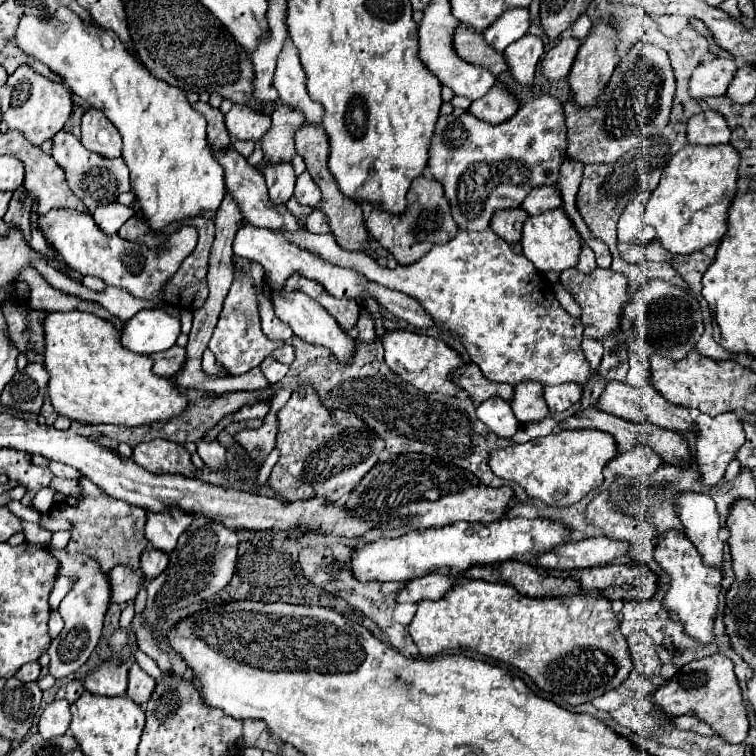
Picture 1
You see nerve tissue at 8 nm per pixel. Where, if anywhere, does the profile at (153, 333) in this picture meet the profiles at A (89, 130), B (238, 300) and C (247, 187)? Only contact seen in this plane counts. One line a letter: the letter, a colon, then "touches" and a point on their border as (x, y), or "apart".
A: apart
B: apart
C: apart

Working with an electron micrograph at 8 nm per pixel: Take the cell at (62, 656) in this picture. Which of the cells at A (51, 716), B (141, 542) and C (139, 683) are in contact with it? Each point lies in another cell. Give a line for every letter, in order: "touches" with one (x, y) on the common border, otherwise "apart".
A: apart
B: touches (89, 556)
C: apart

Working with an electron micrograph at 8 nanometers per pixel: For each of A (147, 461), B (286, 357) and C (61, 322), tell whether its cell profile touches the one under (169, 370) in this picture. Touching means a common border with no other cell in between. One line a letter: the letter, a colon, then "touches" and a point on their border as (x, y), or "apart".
A: apart
B: apart
C: touches (155, 372)

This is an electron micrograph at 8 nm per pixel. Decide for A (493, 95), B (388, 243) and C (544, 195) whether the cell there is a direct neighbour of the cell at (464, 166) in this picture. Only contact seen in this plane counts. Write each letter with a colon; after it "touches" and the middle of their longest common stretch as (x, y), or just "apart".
A: touches (493, 123)
B: touches (448, 203)
C: touches (536, 188)

